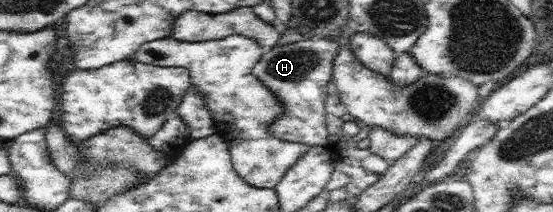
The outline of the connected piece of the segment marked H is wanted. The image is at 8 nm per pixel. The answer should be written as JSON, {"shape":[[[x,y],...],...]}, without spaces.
{"shape":[[[305,38],[303,41],[264,50],[252,73],[271,92],[275,92],[285,107],[285,112],[271,124],[271,135],[291,143],[326,146],[330,137],[325,122],[327,84],[332,80],[334,60],[340,45],[340,41],[328,38]]]}

